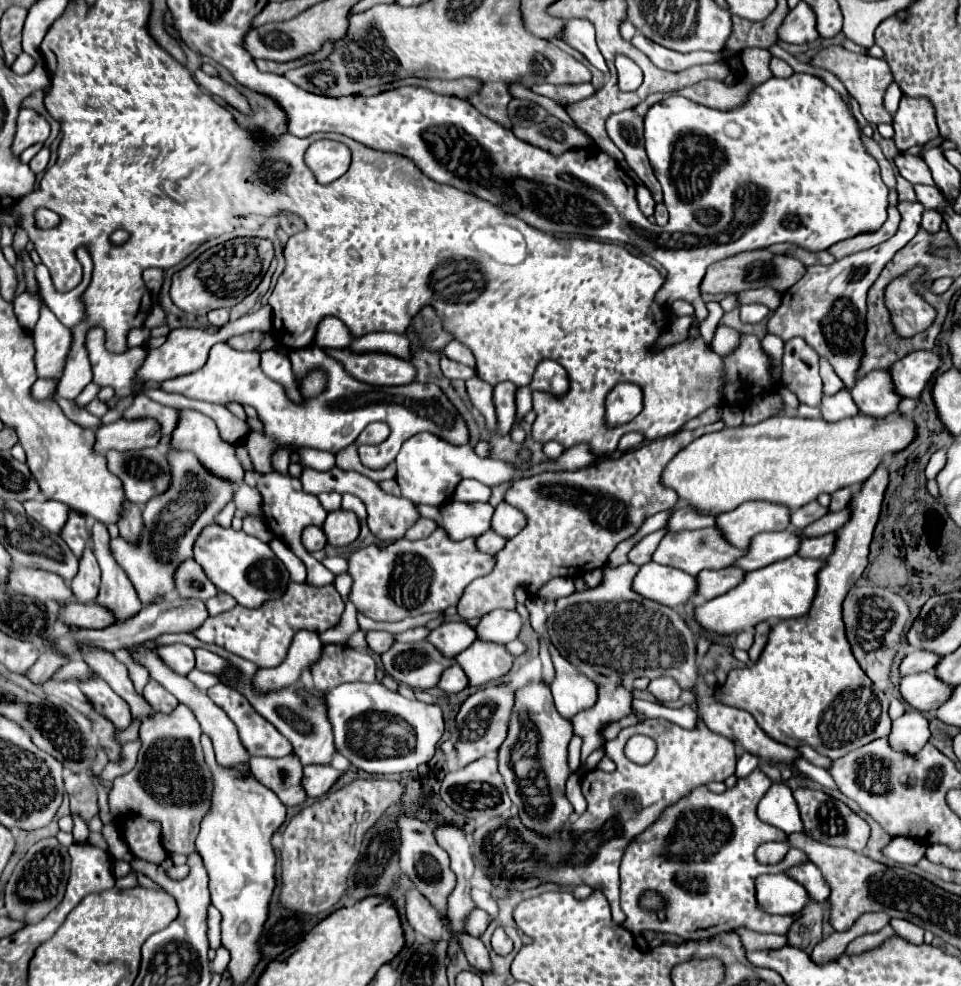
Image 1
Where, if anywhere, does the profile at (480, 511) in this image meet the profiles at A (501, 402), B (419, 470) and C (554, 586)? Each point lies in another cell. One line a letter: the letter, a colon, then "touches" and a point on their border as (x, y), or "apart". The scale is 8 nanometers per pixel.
A: apart
B: touches (434, 505)
C: apart

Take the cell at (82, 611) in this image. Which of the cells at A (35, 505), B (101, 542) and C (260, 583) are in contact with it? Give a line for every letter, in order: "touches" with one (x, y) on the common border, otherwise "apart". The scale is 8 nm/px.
A: apart
B: touches (108, 608)
C: apart

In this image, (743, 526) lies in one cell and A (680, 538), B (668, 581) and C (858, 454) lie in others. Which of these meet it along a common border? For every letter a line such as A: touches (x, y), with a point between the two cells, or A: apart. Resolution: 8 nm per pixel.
A: touches (728, 539)
B: apart
C: touches (757, 500)

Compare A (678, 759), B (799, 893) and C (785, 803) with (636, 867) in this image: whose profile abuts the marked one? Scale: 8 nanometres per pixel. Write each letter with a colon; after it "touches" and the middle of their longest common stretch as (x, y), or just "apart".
A: touches (635, 838)
B: touches (757, 900)
C: touches (764, 821)

